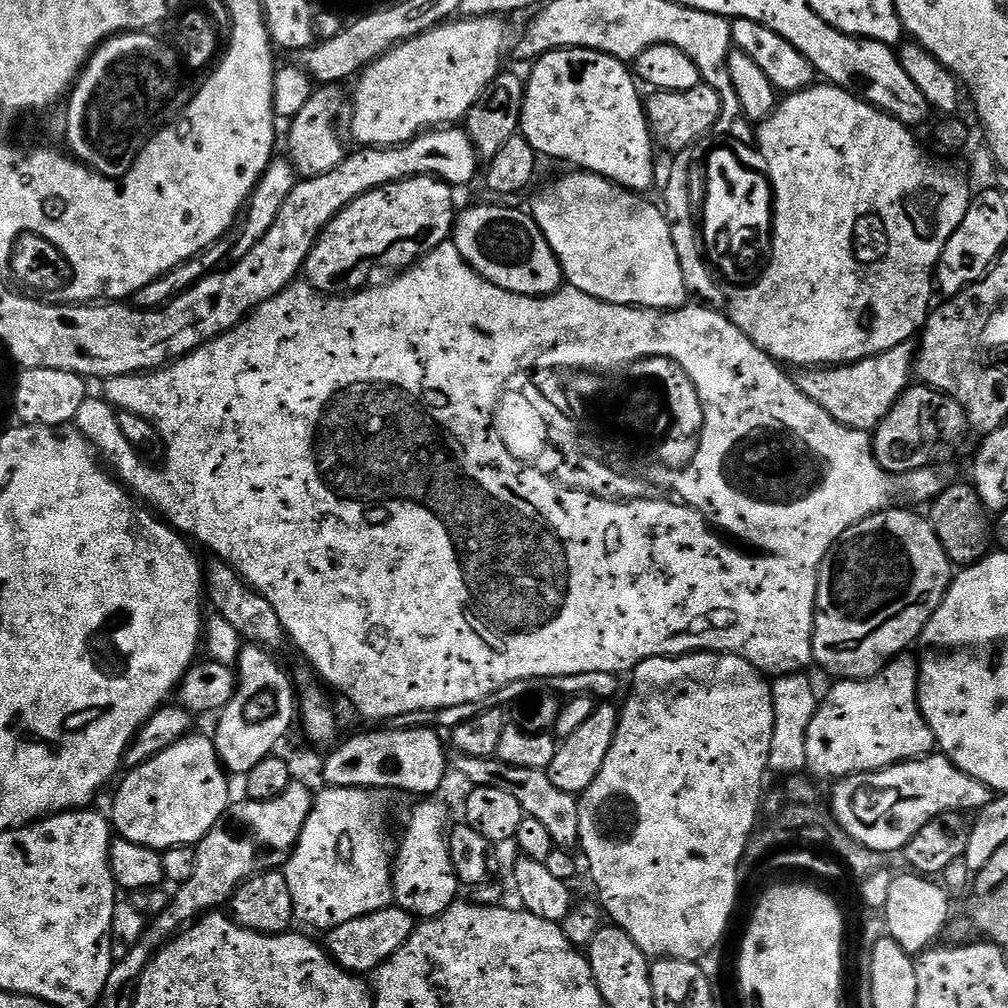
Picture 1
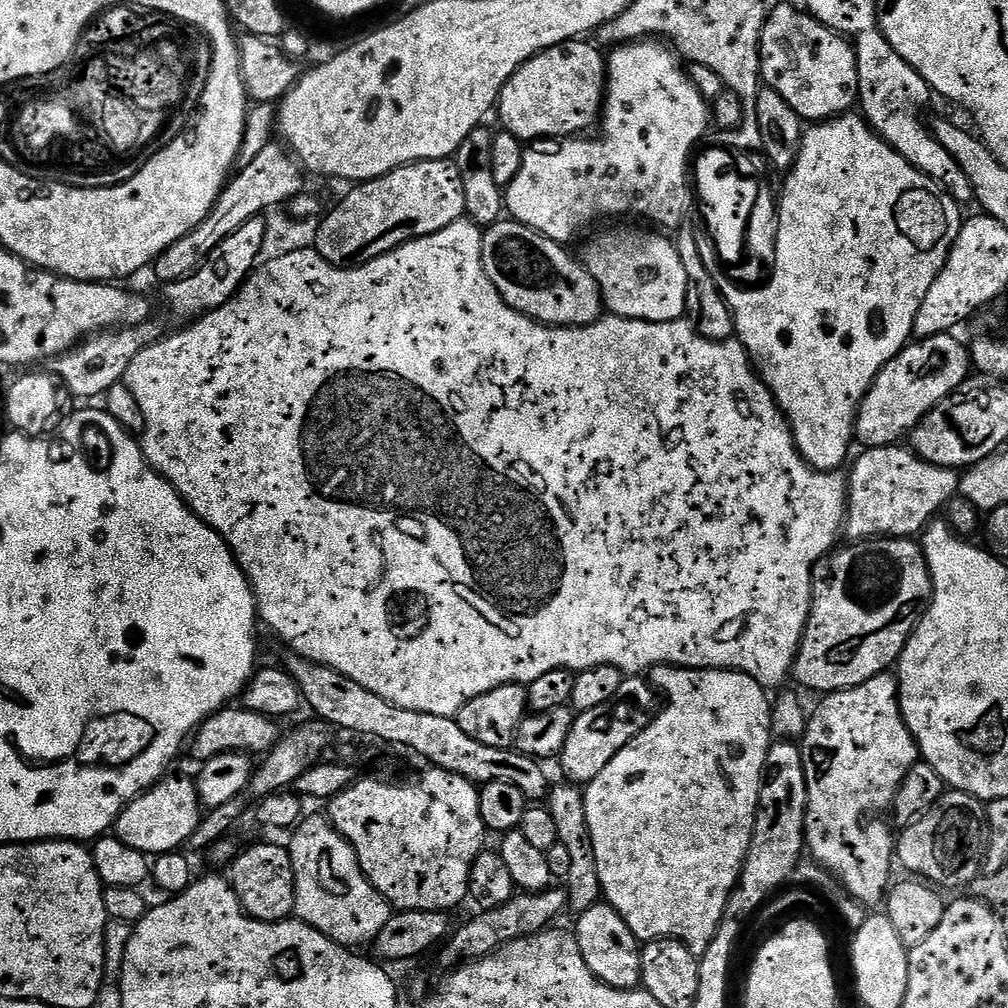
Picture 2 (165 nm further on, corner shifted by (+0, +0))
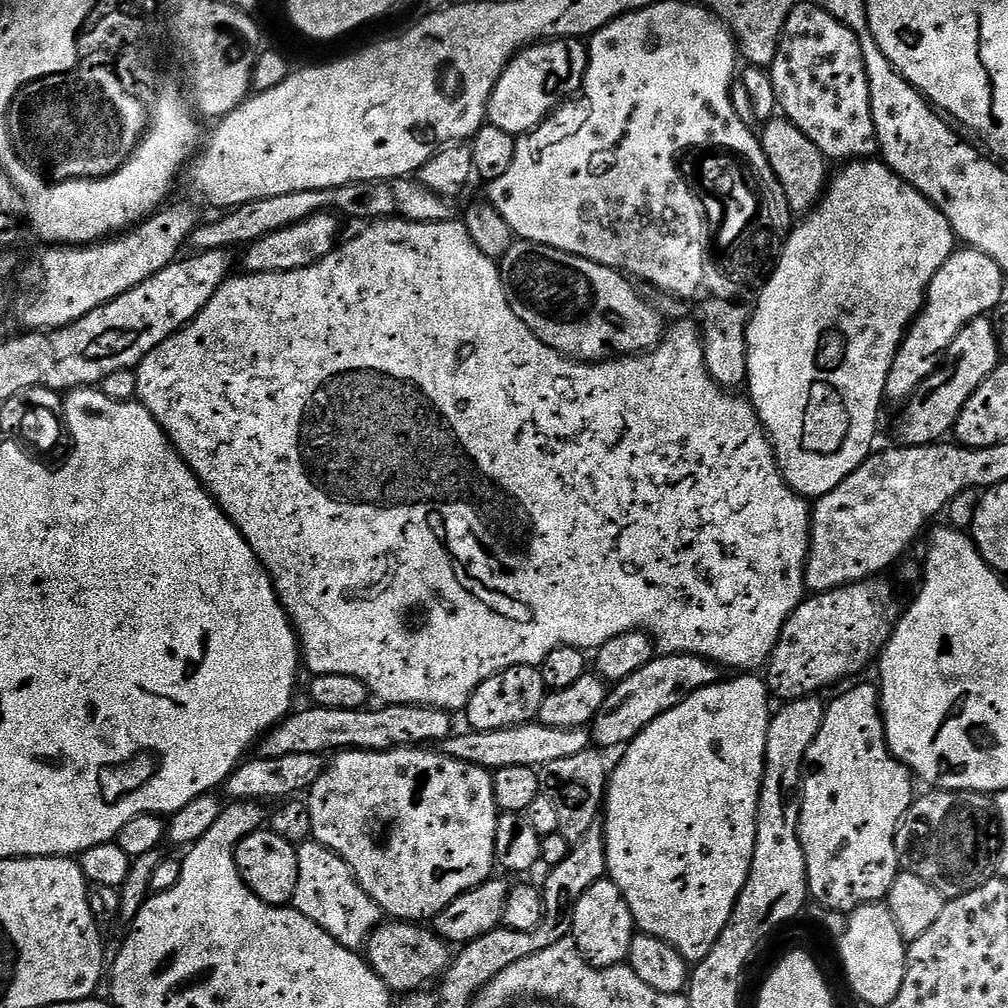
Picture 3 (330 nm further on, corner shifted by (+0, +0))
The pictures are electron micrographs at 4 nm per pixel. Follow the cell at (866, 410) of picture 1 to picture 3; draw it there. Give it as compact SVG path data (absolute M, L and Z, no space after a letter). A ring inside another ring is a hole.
M988 316L974 318L954 338L948 348L946 359L926 382L918 386L918 390L903 405L904 413L900 416L900 436L905 445L917 448L923 444L935 444L943 441L944 436L953 431L958 422L958 414L962 414L962 406L990 378L990 374L1002 362L1001 341L998 328L991 324Z

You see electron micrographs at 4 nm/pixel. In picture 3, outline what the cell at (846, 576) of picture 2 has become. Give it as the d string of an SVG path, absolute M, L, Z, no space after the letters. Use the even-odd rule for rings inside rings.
M884 578L860 580L857 584L847 584L829 592L817 592L809 595L790 614L786 626L782 626L782 634L772 651L772 657L766 665L766 683L768 691L780 702L801 700L803 696L814 696L823 693L823 688L860 672L867 666L868 660L875 661L883 647L892 636L901 615L901 605L896 605L896 596Z

